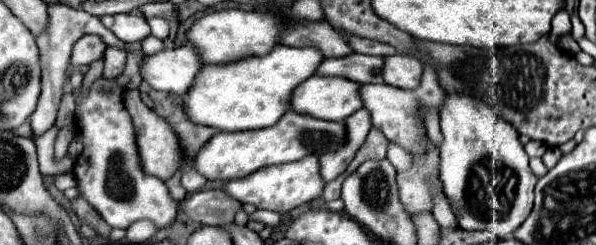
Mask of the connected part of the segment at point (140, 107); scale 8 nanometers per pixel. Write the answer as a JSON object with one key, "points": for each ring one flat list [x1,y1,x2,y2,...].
{"points":[[125,91,125,107,131,113,135,131,137,131,137,145,139,145,139,155,141,155,141,163,143,169,163,181,167,181,175,171,179,171,179,167,185,167,183,163,183,151,179,151,179,139,175,139,175,131,171,131,171,125,155,115,155,111,147,109,147,105,141,101,139,91]]}

